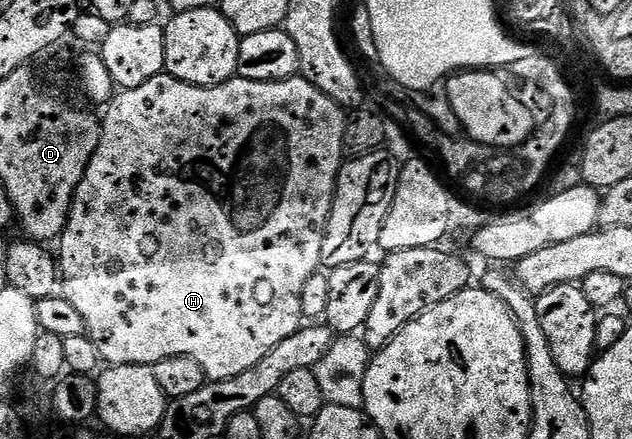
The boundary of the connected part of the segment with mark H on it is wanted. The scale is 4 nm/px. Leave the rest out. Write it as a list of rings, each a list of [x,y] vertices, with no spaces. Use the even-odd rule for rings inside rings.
[[[160,74],[149,78],[149,82],[141,82],[141,86],[136,88],[125,88],[116,91],[113,99],[106,105],[105,111],[107,113],[102,113],[101,116],[99,145],[81,178],[81,182],[75,188],[75,193],[71,199],[71,209],[67,215],[67,225],[63,228],[63,233],[57,237],[57,245],[59,244],[57,263],[61,277],[61,294],[77,309],[77,314],[81,314],[81,318],[85,318],[87,335],[97,346],[97,354],[104,365],[133,366],[134,364],[150,364],[154,366],[157,362],[161,362],[161,358],[188,356],[197,362],[201,362],[208,381],[237,378],[237,374],[241,374],[244,370],[249,370],[249,366],[261,362],[261,358],[265,358],[265,354],[269,354],[269,350],[273,350],[273,346],[277,346],[277,342],[285,342],[285,338],[289,338],[289,334],[293,334],[298,328],[304,327],[305,317],[301,310],[301,290],[305,287],[305,282],[309,282],[309,278],[313,278],[313,274],[320,271],[321,246],[327,233],[327,219],[331,213],[331,203],[335,200],[335,184],[339,180],[339,169],[345,163],[343,135],[347,125],[347,116],[344,109],[337,102],[333,102],[333,98],[329,98],[321,90],[317,90],[317,86],[313,86],[299,74],[290,76],[288,80],[241,80],[232,78],[223,84],[209,86],[208,88],[193,86],[189,82],[181,82],[172,76]]]

